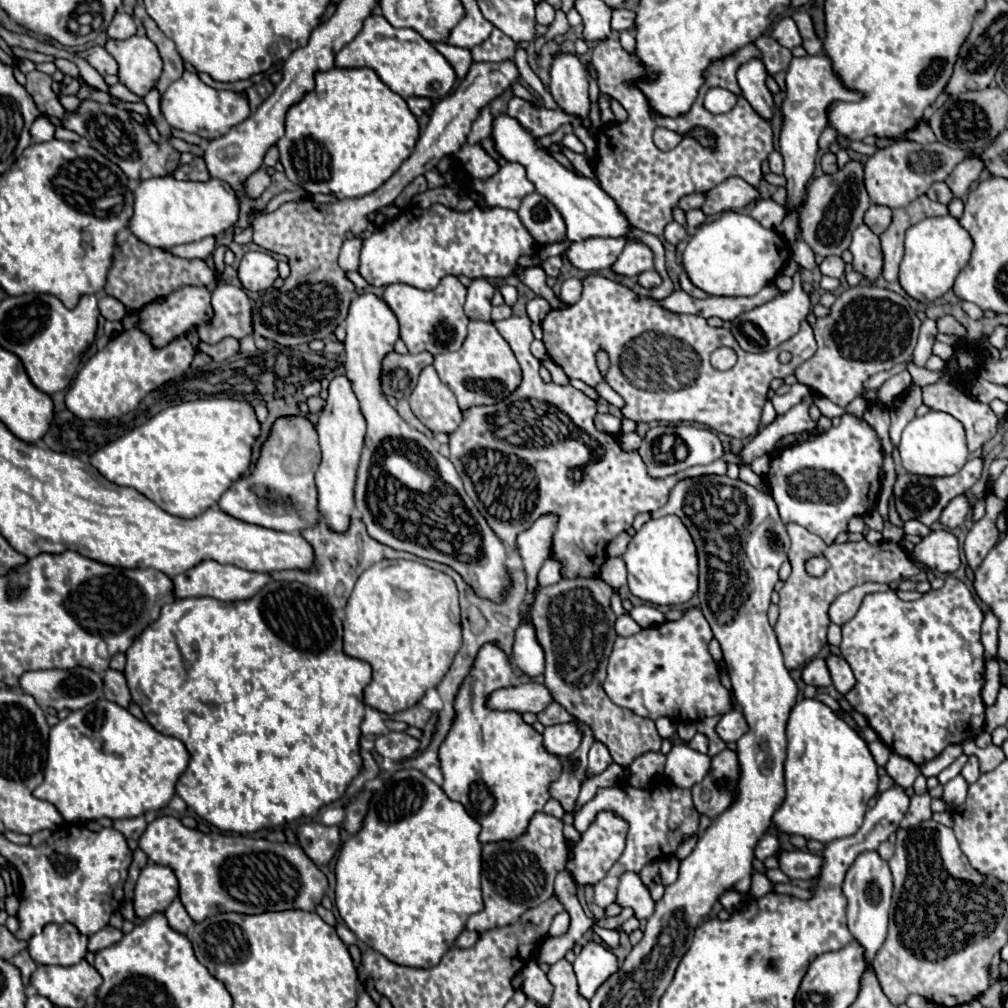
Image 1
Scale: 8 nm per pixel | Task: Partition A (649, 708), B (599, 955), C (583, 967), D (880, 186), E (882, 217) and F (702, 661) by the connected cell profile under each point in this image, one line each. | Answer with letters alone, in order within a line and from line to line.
A F
B C
D
E

